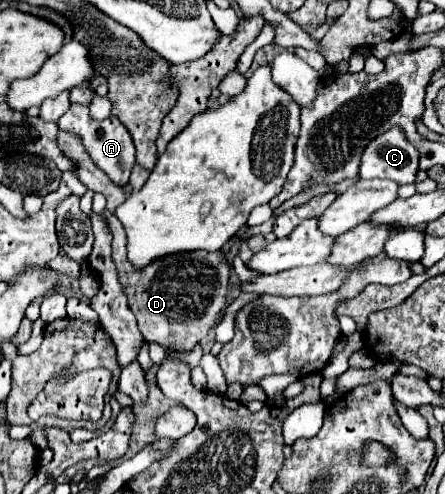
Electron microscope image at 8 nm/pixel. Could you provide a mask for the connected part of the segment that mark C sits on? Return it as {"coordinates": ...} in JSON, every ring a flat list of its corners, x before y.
{"coordinates":[[390,127,384,135,372,139,360,159,358,175,362,179,392,179,400,185,412,183,418,171,416,147,406,139,400,127]]}

